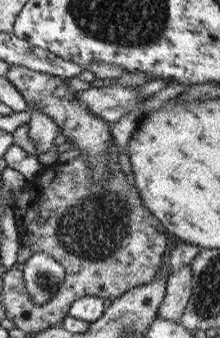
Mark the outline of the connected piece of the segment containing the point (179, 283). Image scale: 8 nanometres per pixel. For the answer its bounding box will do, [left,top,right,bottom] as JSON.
[158,264,191,322]

